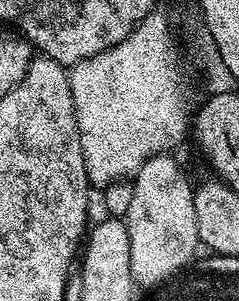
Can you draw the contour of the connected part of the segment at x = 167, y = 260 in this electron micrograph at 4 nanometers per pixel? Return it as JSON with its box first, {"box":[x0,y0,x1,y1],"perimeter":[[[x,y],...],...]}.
{"box":[126,154,200,285],"perimeter":[[[161,154],[149,158],[136,172],[131,181],[132,197],[130,198],[130,210],[126,217],[130,240],[130,270],[132,279],[143,281],[143,284],[155,283],[163,285],[163,280],[168,280],[192,255],[200,244],[198,226],[194,218],[194,191],[193,181],[188,181],[188,176],[176,165],[172,154]]]}

